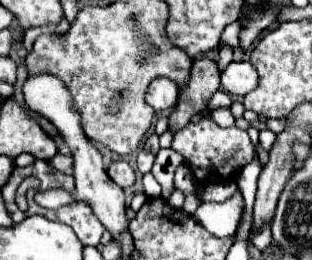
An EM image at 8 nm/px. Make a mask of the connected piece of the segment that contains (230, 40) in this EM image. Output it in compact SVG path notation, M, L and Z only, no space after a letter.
M238 19L236 23L232 23L232 25L228 25L228 27L224 29L224 33L222 33L222 43L226 43L226 45L230 45L230 47L236 49L236 37L238 37L238 33L242 33L240 19Z

